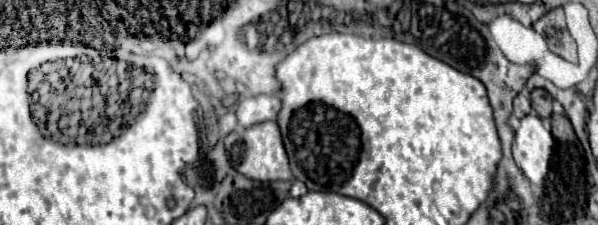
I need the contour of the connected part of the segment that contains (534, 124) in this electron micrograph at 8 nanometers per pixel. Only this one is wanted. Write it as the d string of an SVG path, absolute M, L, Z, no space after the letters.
M536 112L524 116L516 132L512 152L518 168L536 186L544 184L552 148L554 148L554 138L550 134L550 126Z

